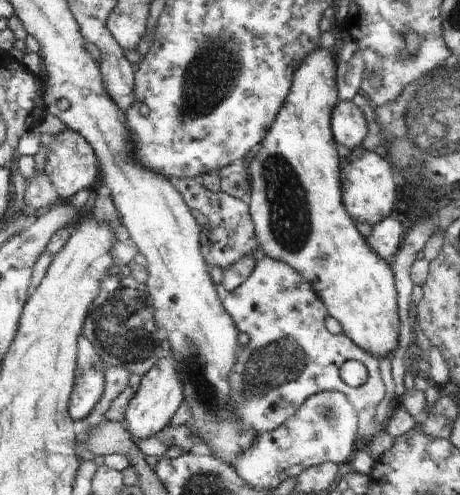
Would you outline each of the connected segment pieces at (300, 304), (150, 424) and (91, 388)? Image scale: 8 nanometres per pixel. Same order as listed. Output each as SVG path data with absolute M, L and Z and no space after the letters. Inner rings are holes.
M262 255L259 260L256 260L252 274L236 290L229 292L221 300L221 303L224 310L232 317L239 332L244 332L249 336L249 342L238 353L237 361L229 374L233 412L246 431L259 434L274 430L284 424L287 418L298 410L298 404L303 403L310 395L322 391L340 391L349 398L359 416L358 439L370 438L383 428L374 423L376 406L384 398L385 392L384 381L382 381L378 369L378 358L356 346L356 343L352 342L344 333L335 335L328 332L325 325L325 318L328 315L326 307L300 273L297 273L285 262ZM292 342L302 344L302 348L306 350L308 364L312 364L310 378L300 376L300 380L292 382ZM348 360L358 360L366 367L367 380L359 387L346 385L339 375L340 366Z
M169 353L141 376L132 400L125 410L126 424L130 434L146 439L156 436L166 425L170 424L174 413L185 400L183 386L177 371L177 360Z
M83 334L77 342L77 367L68 412L73 421L85 419L100 400L105 385L105 368L93 343Z

